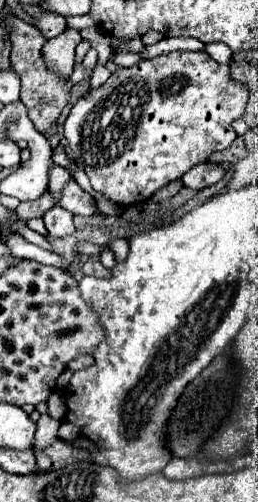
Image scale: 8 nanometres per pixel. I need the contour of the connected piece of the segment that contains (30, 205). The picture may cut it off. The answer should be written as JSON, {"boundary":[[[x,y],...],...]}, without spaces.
{"boundary":[[[46,191],[36,201],[24,201],[24,203],[20,203],[18,209],[16,209],[16,213],[20,215],[22,221],[28,221],[32,217],[42,217],[52,205],[54,205],[54,195],[50,191]]]}

